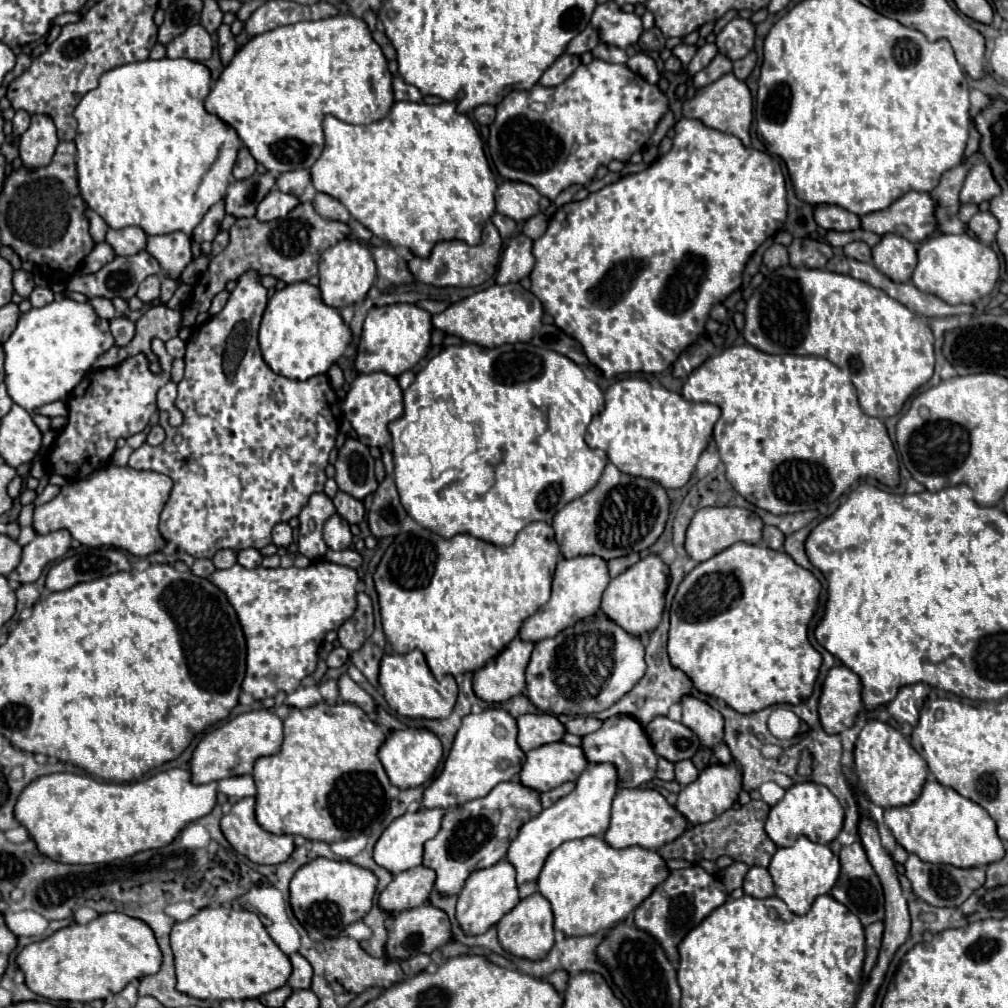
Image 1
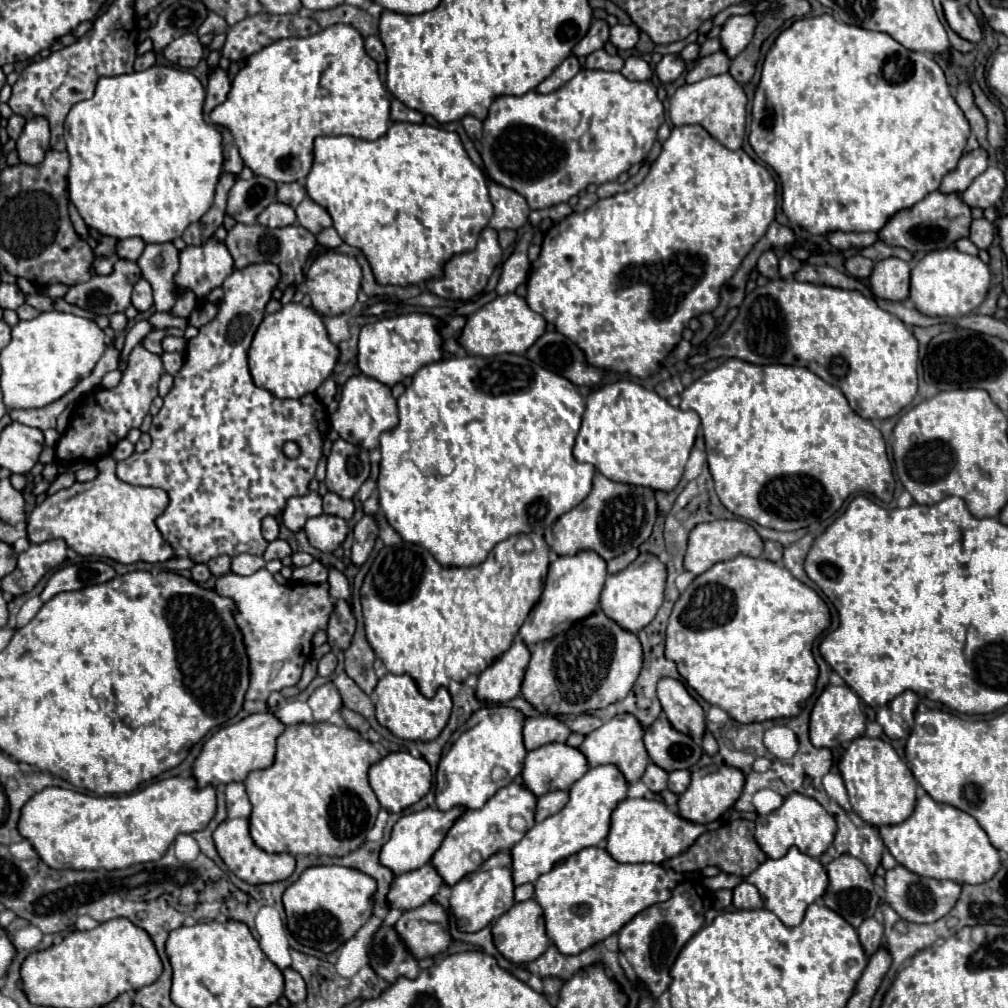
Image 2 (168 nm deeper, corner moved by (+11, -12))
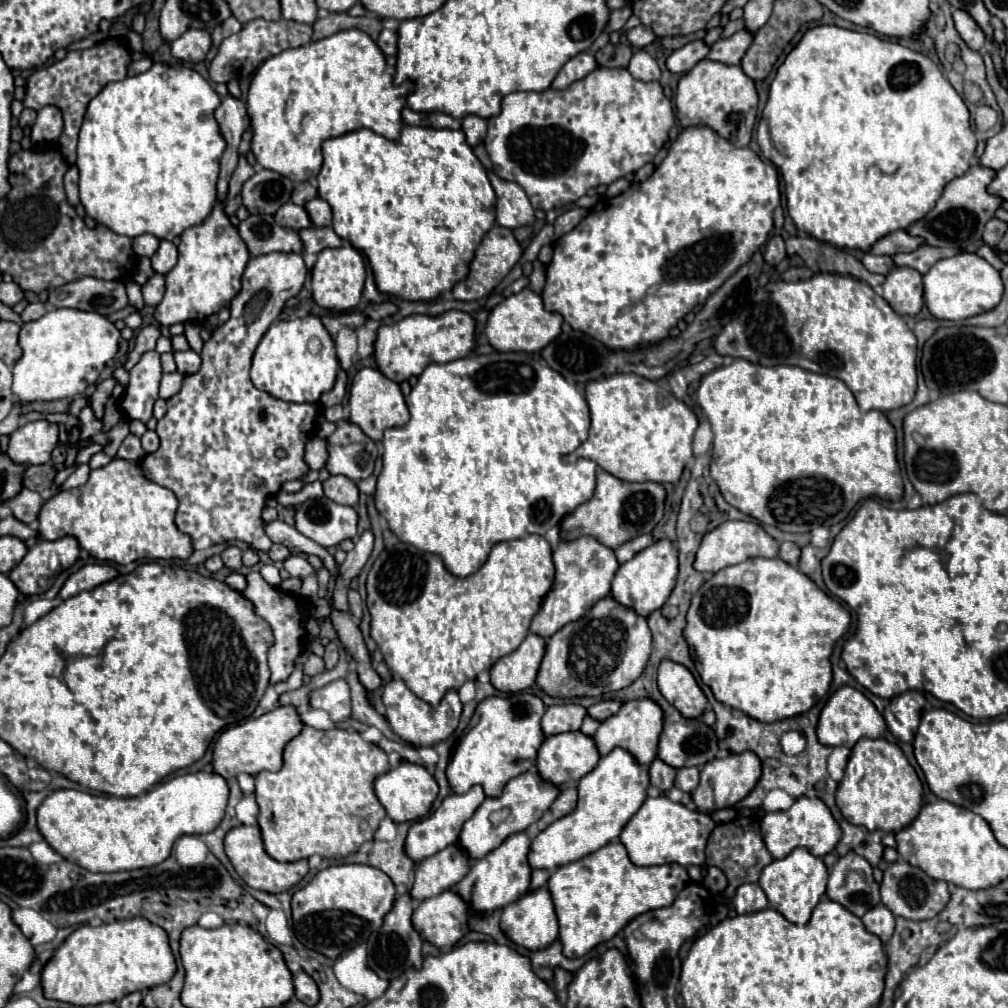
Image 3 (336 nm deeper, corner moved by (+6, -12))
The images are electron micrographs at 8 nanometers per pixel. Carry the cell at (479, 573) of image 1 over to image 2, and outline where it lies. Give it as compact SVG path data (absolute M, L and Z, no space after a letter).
M533 533L498 542L488 558L472 568L444 568L418 544L400 542L398 546L384 546L362 584L366 638L388 672L412 676L418 690L426 698L432 698L440 686L448 686L450 680L464 682L470 674L480 674L510 648L526 616L540 600L548 564L548 544L542 536Z

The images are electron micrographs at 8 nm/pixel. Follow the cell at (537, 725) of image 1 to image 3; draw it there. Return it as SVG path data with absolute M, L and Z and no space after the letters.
M567 704L567 706L551 706L547 708L541 728L545 736L553 734L563 734L563 732L577 732L583 724L585 718L585 708L577 704Z

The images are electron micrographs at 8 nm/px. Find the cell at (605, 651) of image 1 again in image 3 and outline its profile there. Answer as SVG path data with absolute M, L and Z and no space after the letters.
M607 596L583 618L569 622L557 634L547 638L537 686L553 698L607 696L631 686L645 670L649 656L651 632L647 620Z

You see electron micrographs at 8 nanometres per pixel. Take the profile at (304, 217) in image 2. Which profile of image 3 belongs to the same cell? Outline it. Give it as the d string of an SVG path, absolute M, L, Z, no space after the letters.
M313 198L311 202L305 204L305 210L311 218L311 224L321 228L321 226L331 226L331 208L325 200L321 198Z

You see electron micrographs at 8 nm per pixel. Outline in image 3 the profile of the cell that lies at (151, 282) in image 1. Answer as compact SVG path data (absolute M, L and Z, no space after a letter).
M153 274L141 286L141 292L143 292L143 300L147 306L157 306L165 294L165 278L161 274Z

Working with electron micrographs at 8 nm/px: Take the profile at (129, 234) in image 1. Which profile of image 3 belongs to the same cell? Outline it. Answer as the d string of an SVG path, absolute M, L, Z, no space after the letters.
M141 234L133 238L133 252L137 256L153 256L159 248L159 240L153 234Z

